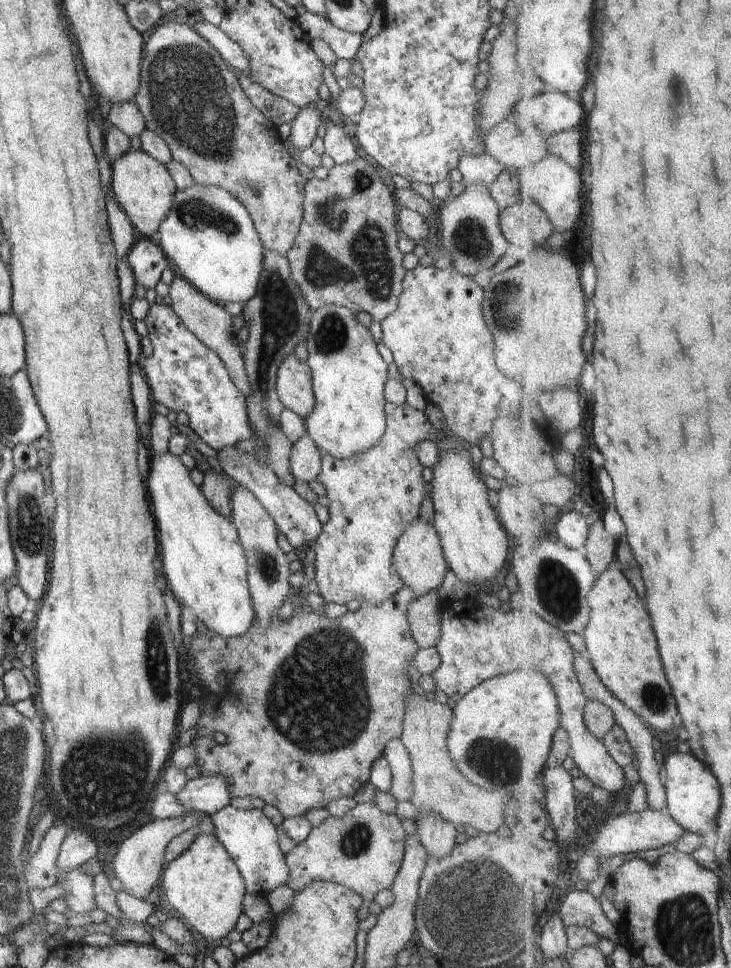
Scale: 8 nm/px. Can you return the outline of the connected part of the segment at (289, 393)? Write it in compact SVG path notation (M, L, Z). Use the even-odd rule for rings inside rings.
M295 353L286 356L286 360L280 364L280 368L278 369L276 382L277 393L283 404L283 408L288 408L288 410L295 412L302 418L310 416L310 412L316 406L312 383L312 374L308 363L298 359Z

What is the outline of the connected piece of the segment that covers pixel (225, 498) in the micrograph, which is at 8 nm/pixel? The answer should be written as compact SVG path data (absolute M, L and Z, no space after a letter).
M213 469L203 473L203 484L199 488L206 502L212 506L214 512L222 514L224 518L231 517L231 494L234 483Z

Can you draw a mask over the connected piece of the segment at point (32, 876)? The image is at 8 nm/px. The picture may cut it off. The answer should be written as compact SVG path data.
M56 820L54 826L46 832L38 852L23 866L28 888L30 886L46 891L55 884L58 874L57 859L67 833L66 824L62 820Z

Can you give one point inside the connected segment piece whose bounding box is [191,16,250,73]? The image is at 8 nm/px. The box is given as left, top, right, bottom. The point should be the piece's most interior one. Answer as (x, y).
(232, 53)

